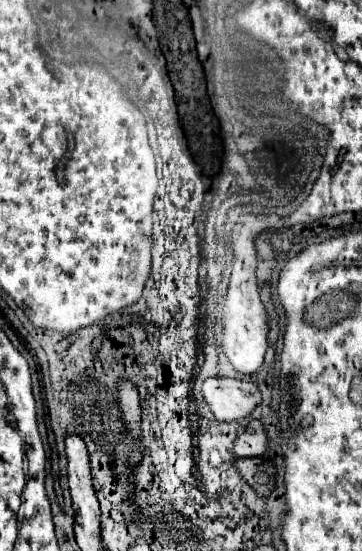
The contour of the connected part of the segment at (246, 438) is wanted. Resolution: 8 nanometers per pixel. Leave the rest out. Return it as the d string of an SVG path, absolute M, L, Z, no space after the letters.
M260 420L246 422L244 430L234 438L232 452L236 456L262 456L266 452L266 434Z

